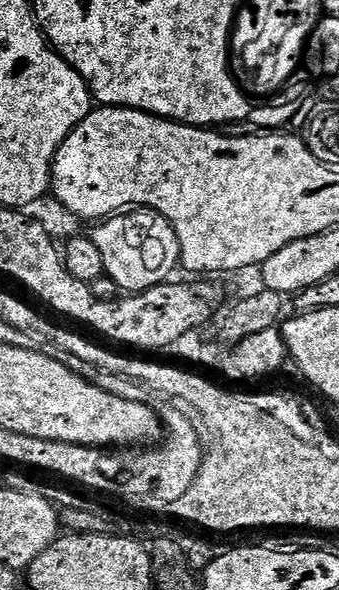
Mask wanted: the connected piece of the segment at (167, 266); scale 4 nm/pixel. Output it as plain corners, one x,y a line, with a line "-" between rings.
140,207
123,215
113,215
101,220
93,229
96,230
91,231
90,238
102,255
104,272
125,294
145,293
150,287
165,284
176,265
178,269
181,264
180,244
174,227
152,209

